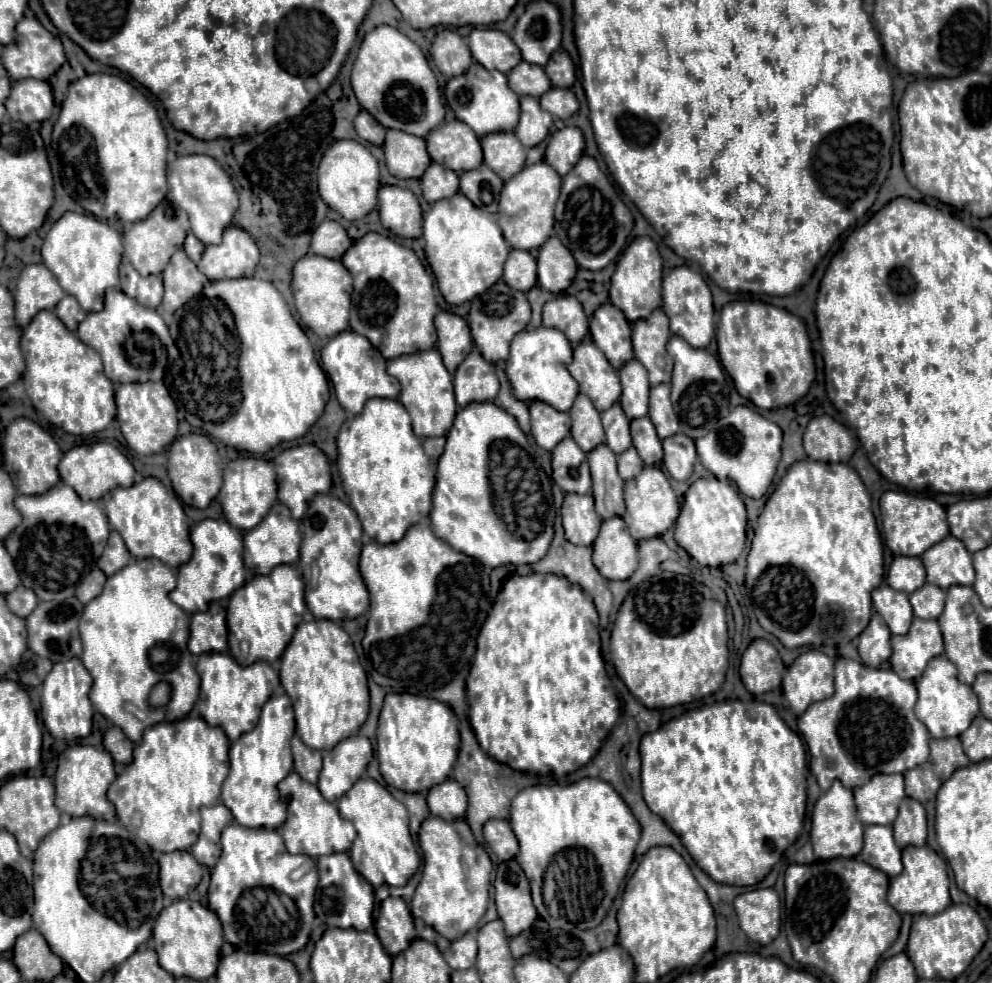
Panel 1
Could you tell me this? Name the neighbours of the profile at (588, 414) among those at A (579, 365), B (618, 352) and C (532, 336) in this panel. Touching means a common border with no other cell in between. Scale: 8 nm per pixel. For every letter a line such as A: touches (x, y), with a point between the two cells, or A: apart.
A: touches (592, 402)
B: apart
C: touches (573, 403)

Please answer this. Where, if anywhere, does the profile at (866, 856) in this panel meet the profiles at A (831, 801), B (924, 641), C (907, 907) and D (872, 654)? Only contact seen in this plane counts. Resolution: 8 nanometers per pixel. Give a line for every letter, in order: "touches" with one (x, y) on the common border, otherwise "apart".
A: touches (863, 842)
B: apart
C: touches (901, 864)
D: apart

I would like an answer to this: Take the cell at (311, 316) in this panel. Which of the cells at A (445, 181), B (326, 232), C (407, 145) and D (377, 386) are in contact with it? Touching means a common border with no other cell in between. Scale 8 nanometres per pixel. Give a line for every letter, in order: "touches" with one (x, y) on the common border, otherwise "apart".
A: apart
B: touches (324, 256)
C: apart
D: touches (336, 334)

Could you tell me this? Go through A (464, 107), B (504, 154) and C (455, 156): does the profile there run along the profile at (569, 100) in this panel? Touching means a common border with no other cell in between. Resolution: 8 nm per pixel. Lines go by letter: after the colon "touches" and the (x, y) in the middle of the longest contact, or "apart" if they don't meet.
A: apart
B: apart
C: apart

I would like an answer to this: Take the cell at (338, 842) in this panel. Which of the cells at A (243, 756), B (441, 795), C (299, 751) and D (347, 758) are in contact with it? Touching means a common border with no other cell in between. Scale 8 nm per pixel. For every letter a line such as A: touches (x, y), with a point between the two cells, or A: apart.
A: touches (286, 797)
B: apart
C: touches (304, 778)
D: touches (324, 796)

